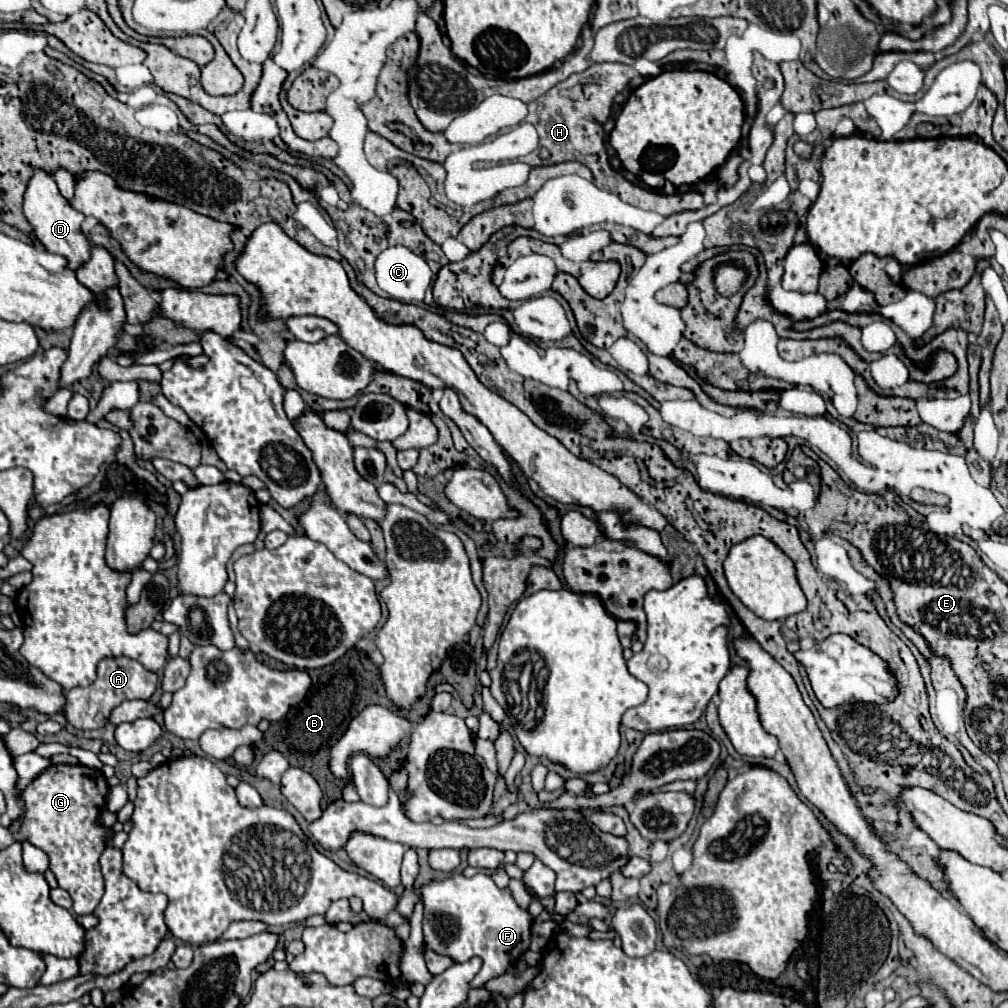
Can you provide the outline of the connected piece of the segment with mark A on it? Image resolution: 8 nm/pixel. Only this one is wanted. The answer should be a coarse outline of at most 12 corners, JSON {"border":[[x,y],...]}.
{"border":[[131,658],[99,662],[69,690],[65,718],[91,730],[123,700],[151,698],[157,674]]}

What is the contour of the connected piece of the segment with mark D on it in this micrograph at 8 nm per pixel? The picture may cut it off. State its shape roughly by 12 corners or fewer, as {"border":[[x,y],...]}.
{"border":[[33,168],[23,212],[49,252],[75,270],[89,258],[85,216]]}

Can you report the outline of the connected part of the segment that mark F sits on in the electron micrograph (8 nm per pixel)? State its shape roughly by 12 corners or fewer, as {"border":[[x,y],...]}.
{"border":[[485,874],[423,892],[429,950],[483,960],[473,986],[529,948],[531,914]]}

